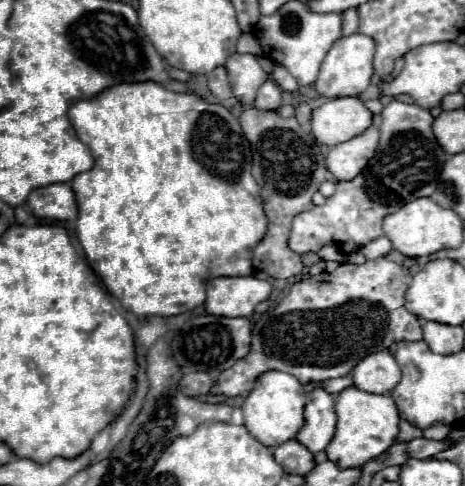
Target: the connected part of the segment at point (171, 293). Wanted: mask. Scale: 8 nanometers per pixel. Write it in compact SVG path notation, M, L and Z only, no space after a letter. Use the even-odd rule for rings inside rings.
M147 80L147 82L121 82L111 88L105 88L95 98L77 100L69 106L69 120L83 144L89 146L95 166L89 172L81 172L71 180L75 200L79 206L76 236L85 250L89 266L101 276L103 284L115 296L125 310L131 310L137 316L177 316L193 310L205 302L205 282L219 276L251 276L251 252L257 242L265 236L267 218L259 198L259 186L251 176L251 150L247 140L241 134L239 120L221 104L209 104L203 98L189 93L177 93L165 86ZM235 140L235 146L217 146L217 142Z

